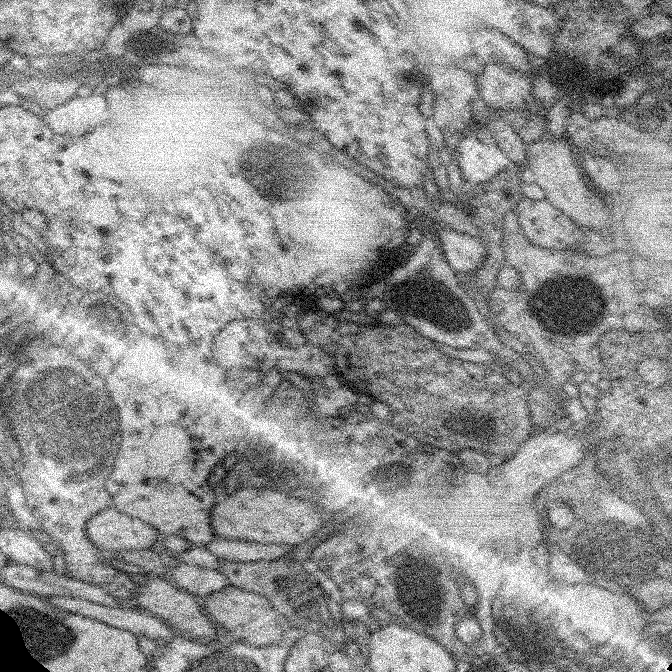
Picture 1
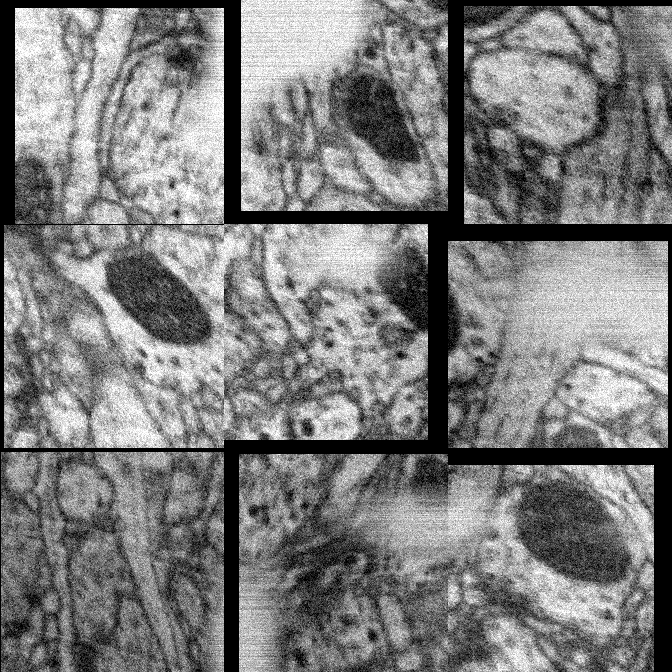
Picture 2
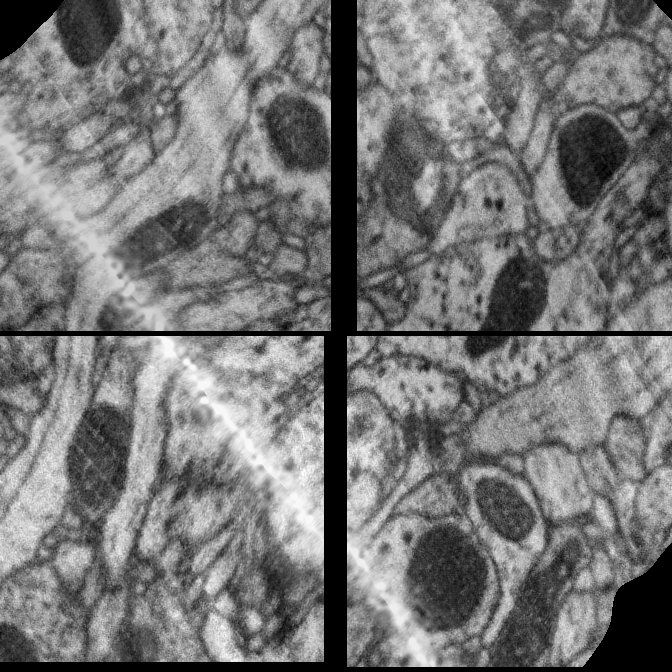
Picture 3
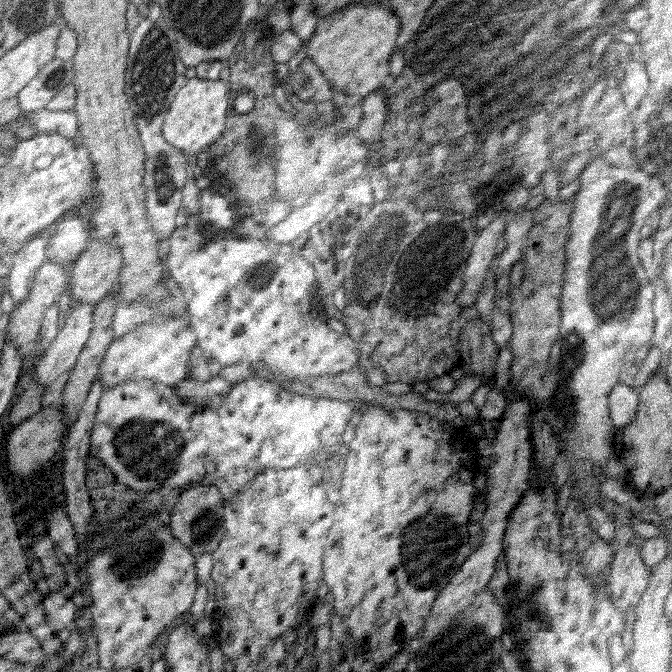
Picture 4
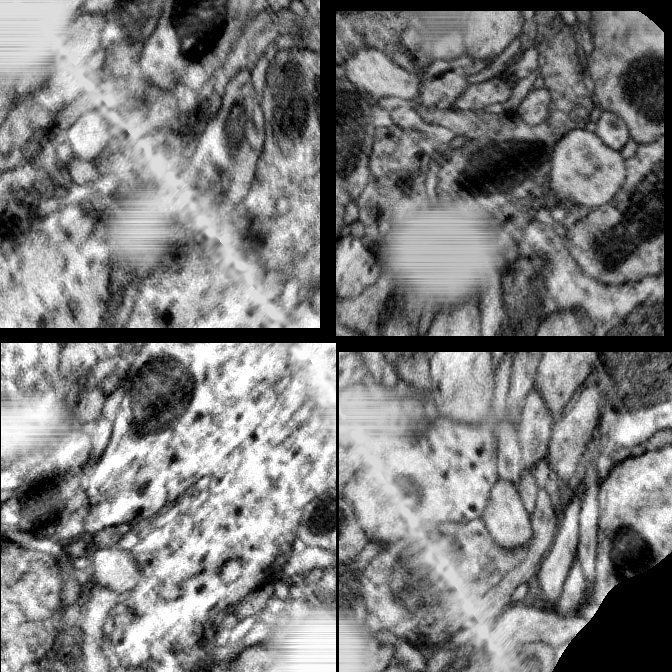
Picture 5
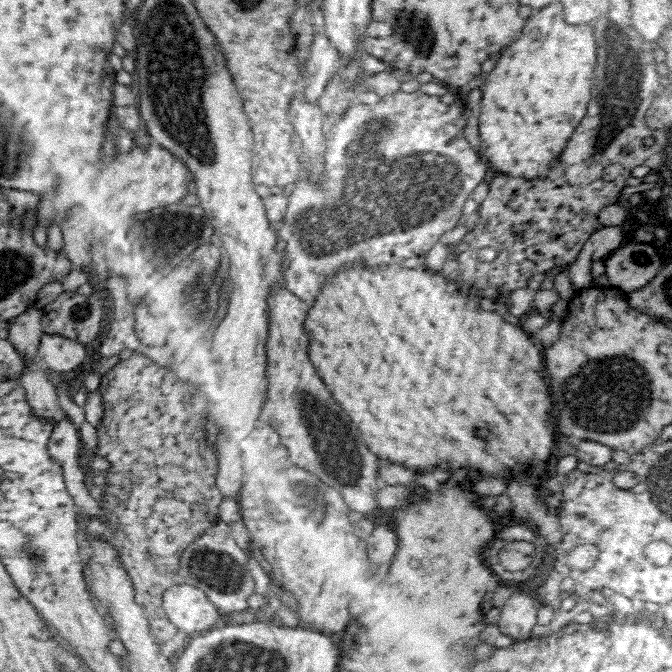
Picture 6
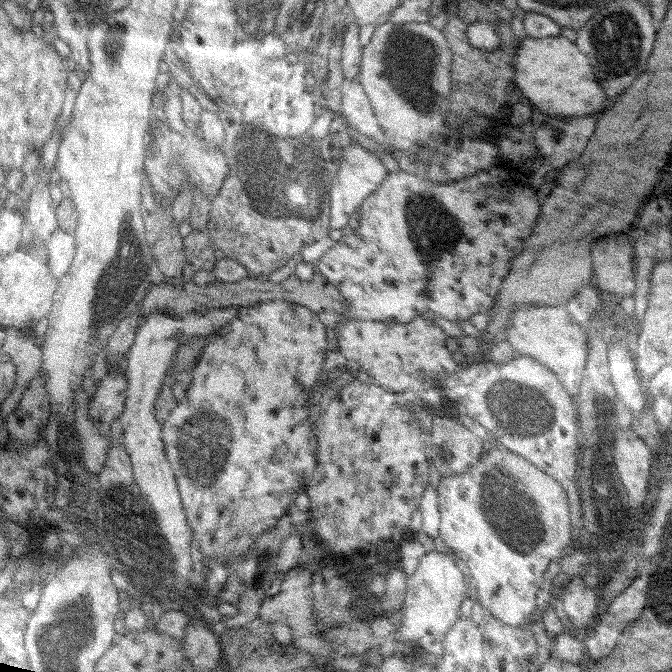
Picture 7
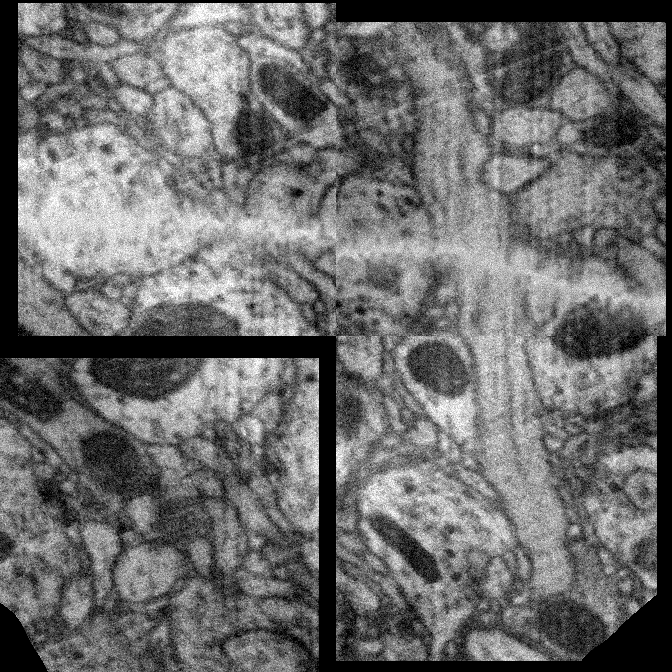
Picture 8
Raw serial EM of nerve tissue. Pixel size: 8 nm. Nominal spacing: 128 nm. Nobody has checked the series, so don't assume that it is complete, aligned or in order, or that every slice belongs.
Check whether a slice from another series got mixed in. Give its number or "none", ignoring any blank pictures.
6

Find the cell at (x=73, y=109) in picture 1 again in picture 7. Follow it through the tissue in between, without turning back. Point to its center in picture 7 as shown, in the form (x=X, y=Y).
(x=291, y=603)

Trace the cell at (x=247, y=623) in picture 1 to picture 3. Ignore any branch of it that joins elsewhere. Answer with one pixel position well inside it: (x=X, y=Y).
(x=626, y=446)

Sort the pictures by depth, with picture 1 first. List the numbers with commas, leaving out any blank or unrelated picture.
1, 5, 4, 7, 3, 2, 8

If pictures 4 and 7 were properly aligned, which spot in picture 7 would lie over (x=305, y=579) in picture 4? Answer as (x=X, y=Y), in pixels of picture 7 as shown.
(x=327, y=490)

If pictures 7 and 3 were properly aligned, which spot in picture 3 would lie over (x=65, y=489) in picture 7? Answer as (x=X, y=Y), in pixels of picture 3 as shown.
(x=55, y=401)

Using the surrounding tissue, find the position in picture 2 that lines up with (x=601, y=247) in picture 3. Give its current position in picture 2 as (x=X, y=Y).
(x=472, y=194)

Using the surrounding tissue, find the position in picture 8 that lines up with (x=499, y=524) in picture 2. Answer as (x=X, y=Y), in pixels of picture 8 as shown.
(x=547, y=350)

